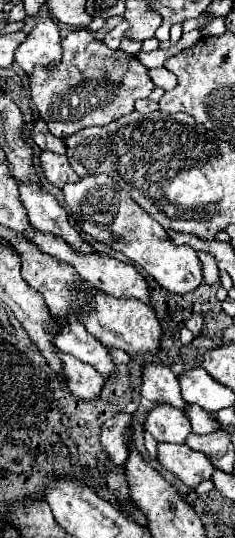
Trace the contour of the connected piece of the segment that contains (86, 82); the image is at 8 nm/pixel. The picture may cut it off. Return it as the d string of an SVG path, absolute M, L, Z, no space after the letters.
M87 28L71 30L63 38L63 60L57 68L35 68L33 74L29 76L29 86L31 86L31 98L39 110L41 120L47 122L49 130L59 136L67 138L71 134L77 134L81 128L87 126L105 126L125 114L131 114L135 110L135 100L147 98L153 90L155 84L149 80L149 68L141 64L141 60L135 54L127 54L121 48L111 50L105 40L97 40L97 32L91 32Z

